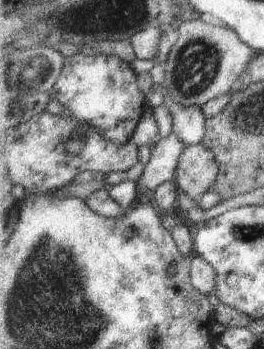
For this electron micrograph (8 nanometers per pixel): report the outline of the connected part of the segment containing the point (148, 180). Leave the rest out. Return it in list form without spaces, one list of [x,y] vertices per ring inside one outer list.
[[[174,132],[167,139],[161,139],[152,148],[150,159],[136,181],[137,186],[153,191],[166,181],[175,181],[175,172],[185,146]]]

